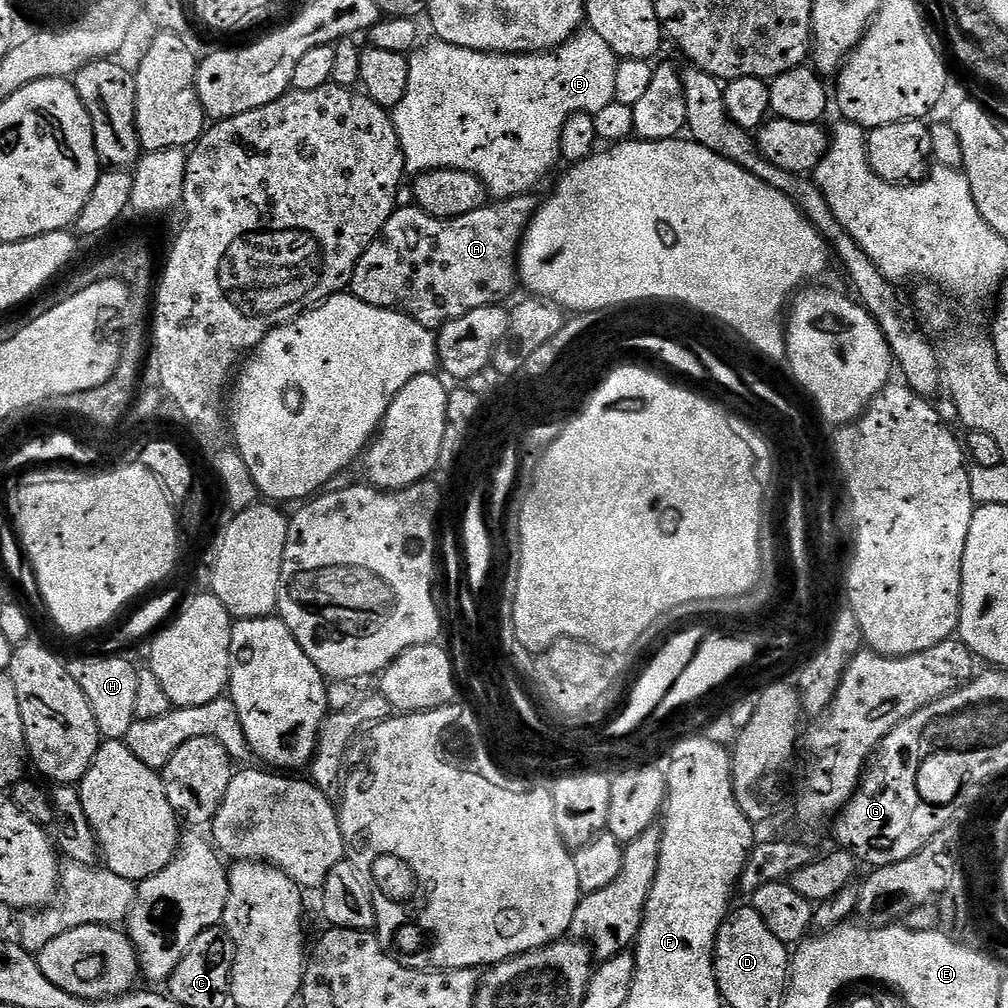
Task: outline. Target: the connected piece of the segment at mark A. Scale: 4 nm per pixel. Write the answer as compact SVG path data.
M525 194L509 200L497 200L453 220L435 220L415 206L397 207L386 226L376 235L374 243L356 263L350 285L351 295L370 306L404 312L414 318L414 322L433 330L440 329L454 318L462 318L462 314L470 314L470 310L499 305L518 288L520 241L524 239L524 231L538 207L538 200L534 197Z

